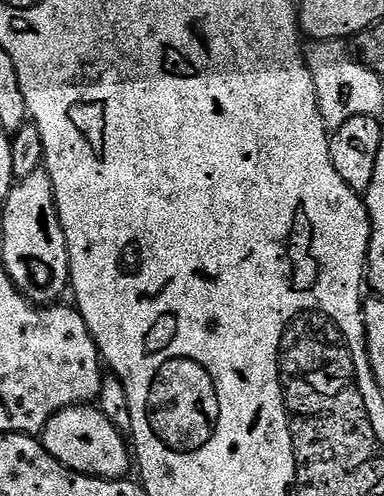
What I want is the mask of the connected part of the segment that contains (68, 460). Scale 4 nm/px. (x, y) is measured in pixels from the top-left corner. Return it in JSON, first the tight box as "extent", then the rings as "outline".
{"extent":[42,403,134,479],"outline":[[[92,403],[71,405],[55,413],[50,423],[46,423],[42,444],[51,457],[58,459],[58,463],[73,469],[75,473],[84,473],[87,477],[124,479],[129,476],[128,468],[134,465],[125,434],[119,433],[114,423],[110,423],[102,410]]]}

